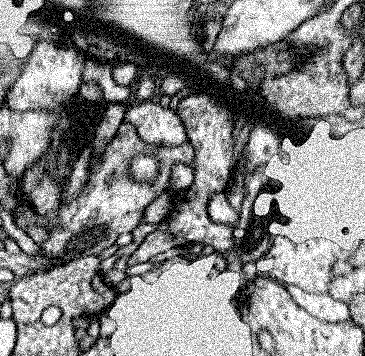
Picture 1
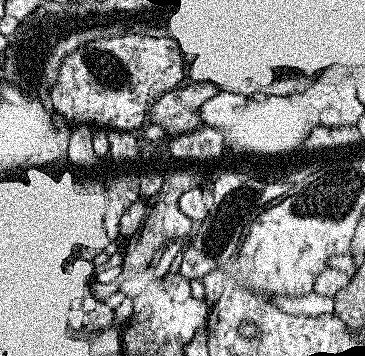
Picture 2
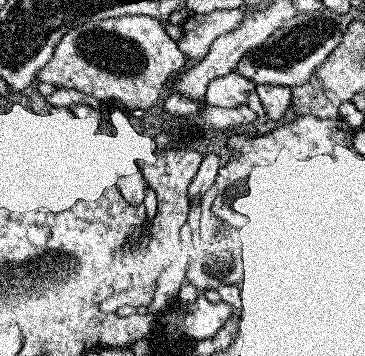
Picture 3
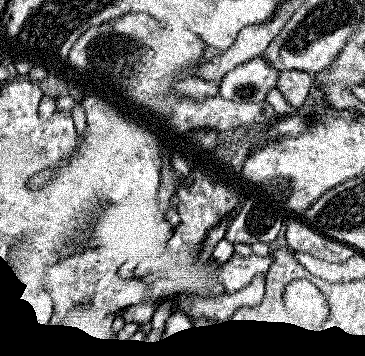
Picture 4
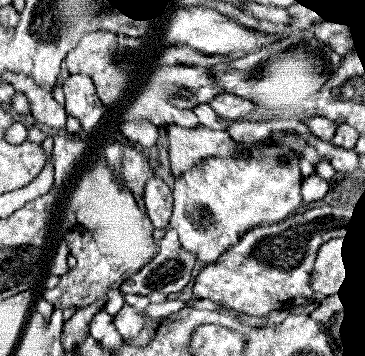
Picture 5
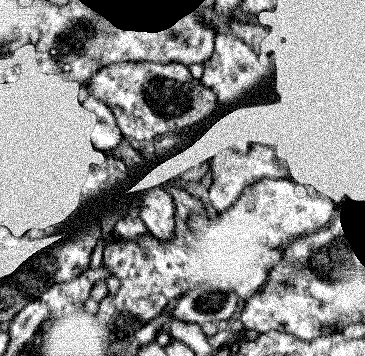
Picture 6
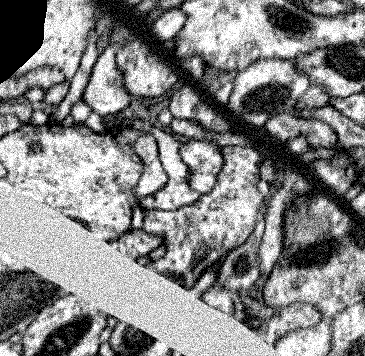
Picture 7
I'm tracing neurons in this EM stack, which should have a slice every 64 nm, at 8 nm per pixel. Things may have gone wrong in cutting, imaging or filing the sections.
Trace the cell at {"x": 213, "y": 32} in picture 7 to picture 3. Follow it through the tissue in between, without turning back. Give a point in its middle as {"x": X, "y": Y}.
{"x": 200, "y": 31}

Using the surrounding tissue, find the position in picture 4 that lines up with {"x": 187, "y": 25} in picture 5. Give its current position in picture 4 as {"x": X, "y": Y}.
{"x": 251, "y": 8}

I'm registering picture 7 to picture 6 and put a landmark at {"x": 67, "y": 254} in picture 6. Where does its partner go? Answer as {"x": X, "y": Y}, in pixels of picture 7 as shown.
{"x": 104, "y": 222}

